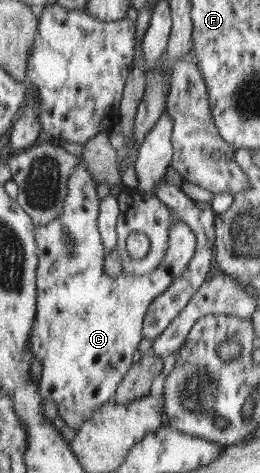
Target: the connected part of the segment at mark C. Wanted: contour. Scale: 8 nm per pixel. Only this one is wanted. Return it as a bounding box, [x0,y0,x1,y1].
[28,160,196,429]

